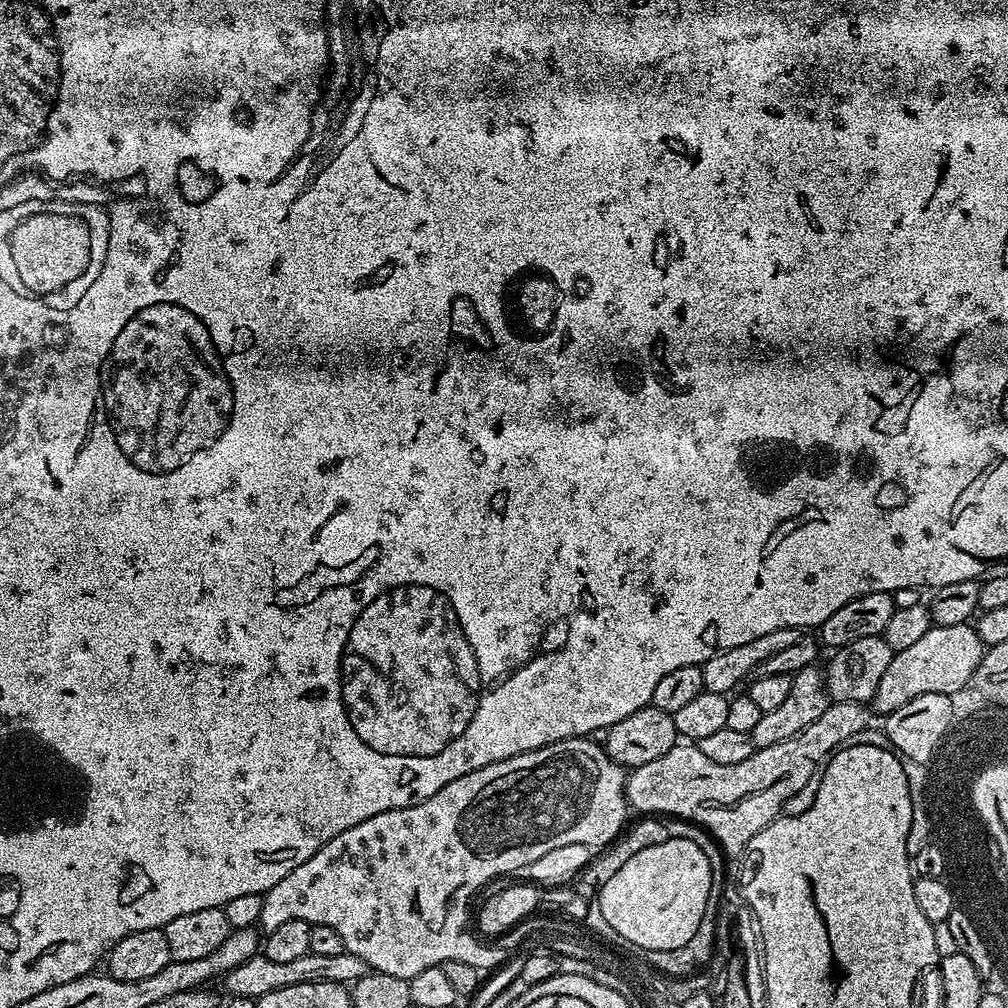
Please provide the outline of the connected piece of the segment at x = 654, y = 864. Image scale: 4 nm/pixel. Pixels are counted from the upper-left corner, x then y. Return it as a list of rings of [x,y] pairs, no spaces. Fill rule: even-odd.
[[[674,838],[666,842],[658,842],[658,846],[646,846],[646,850],[634,854],[634,858],[630,858],[630,862],[626,862],[626,866],[622,866],[622,870],[618,870],[618,874],[614,874],[614,878],[610,878],[610,882],[606,882],[604,887],[599,889],[598,894],[602,898],[602,914],[608,916],[610,926],[615,926],[619,933],[623,933],[628,940],[636,940],[641,946],[648,950],[666,950],[671,948],[677,949],[680,946],[686,946],[694,932],[698,928],[703,916],[709,912],[710,905],[707,898],[710,897],[711,886],[711,868],[710,860],[702,849],[699,849],[694,842],[688,841],[686,838]]]

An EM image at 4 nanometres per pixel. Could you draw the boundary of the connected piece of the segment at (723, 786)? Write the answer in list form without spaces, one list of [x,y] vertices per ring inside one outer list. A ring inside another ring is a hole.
[[[829,703],[826,714],[806,726],[802,734],[794,734],[794,738],[786,738],[786,742],[775,746],[758,748],[750,758],[734,762],[734,766],[722,766],[722,762],[706,758],[695,743],[677,743],[662,758],[631,769],[624,786],[629,809],[640,812],[636,814],[663,814],[691,821],[710,833],[725,857],[740,858],[750,838],[781,815],[783,808],[780,807],[787,800],[794,799],[808,783],[813,783],[825,761],[841,746],[855,741],[859,732],[867,730],[868,716],[870,712],[865,705]]]

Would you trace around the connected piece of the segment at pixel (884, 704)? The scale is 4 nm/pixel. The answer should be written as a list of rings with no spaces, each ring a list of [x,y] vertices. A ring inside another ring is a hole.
[[[971,623],[958,626],[937,624],[918,642],[913,642],[906,650],[895,653],[886,669],[886,675],[878,684],[878,690],[870,702],[870,708],[877,717],[888,716],[894,710],[902,710],[906,702],[918,698],[918,694],[946,694],[955,697],[967,683],[974,680],[978,666],[982,662],[986,645],[978,638]]]

